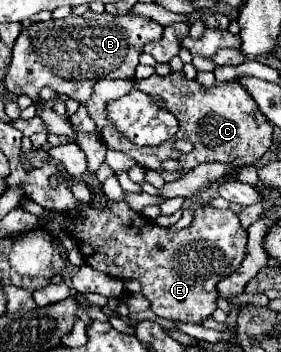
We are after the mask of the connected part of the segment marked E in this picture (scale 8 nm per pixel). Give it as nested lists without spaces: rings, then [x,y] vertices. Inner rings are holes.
[[[90,188],[94,200],[84,202],[76,212],[66,212],[66,228],[68,234],[78,240],[82,258],[86,264],[90,264],[94,270],[100,270],[108,276],[122,278],[122,280],[138,280],[142,284],[142,294],[150,300],[152,310],[170,320],[170,322],[194,322],[200,324],[204,318],[210,318],[216,306],[216,284],[228,276],[234,274],[246,254],[246,240],[248,234],[242,230],[238,216],[232,210],[218,210],[212,206],[196,206],[194,208],[194,220],[188,228],[182,228],[178,232],[172,232],[168,228],[150,224],[142,214],[134,212],[124,200],[114,202],[108,200],[108,196],[100,188]]]

